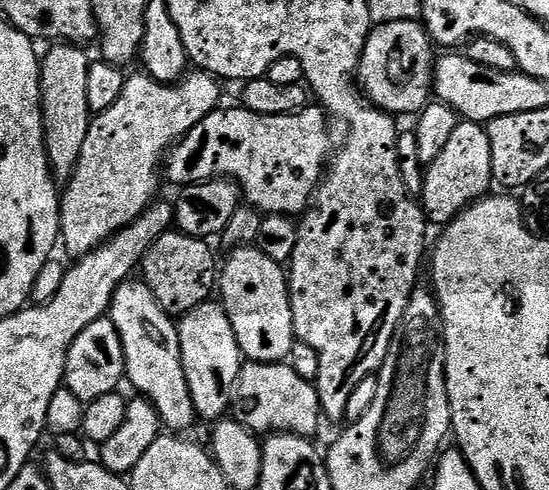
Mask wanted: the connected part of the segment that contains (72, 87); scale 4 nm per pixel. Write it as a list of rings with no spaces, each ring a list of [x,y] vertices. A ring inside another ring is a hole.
[[[55,45],[41,59],[41,86],[43,89],[43,144],[47,146],[47,162],[54,178],[70,180],[79,163],[85,137],[91,128],[93,113],[89,109],[89,85],[85,82],[89,58],[86,50],[75,45]]]

